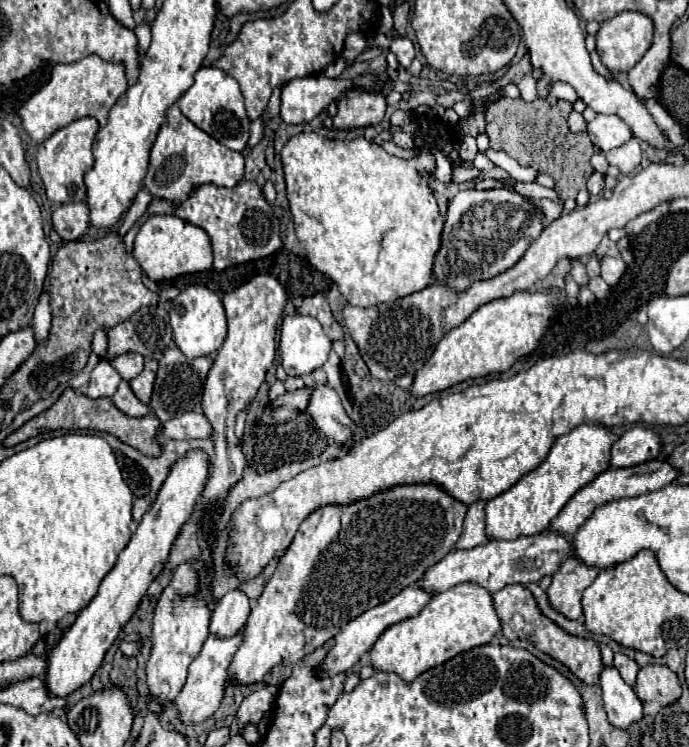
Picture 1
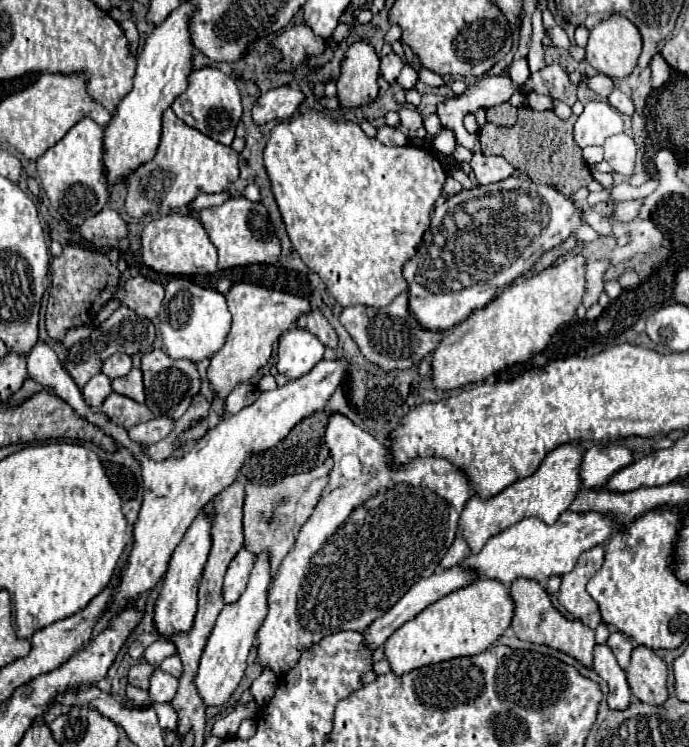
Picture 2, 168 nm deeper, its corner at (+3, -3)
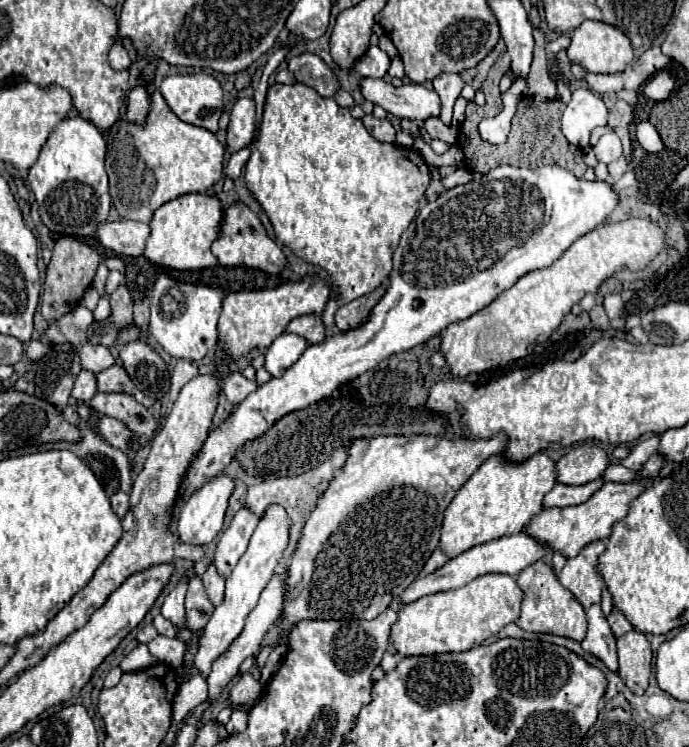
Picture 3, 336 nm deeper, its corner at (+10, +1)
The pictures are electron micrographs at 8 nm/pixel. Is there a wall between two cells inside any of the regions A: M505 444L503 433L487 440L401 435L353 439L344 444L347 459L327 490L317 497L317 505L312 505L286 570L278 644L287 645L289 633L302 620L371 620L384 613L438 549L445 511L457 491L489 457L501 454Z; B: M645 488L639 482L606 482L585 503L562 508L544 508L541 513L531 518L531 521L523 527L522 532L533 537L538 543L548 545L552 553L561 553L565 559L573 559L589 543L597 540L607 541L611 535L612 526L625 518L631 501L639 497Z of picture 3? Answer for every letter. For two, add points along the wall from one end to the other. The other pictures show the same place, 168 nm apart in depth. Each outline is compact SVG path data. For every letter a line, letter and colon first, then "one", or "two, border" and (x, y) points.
A: one
B: one

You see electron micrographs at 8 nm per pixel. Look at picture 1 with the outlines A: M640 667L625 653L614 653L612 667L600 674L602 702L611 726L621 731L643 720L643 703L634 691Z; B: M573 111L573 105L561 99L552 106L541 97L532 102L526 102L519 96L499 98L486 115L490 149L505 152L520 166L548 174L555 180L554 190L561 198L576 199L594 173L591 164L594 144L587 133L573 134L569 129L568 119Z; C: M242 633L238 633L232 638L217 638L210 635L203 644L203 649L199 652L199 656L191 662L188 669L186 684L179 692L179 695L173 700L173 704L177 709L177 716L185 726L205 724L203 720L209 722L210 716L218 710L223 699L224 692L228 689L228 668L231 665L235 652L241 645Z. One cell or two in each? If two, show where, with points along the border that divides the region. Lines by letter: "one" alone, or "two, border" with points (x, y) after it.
A: two, border (612, 667), (618, 671), (618, 674), (626, 683), (633, 687)
B: one
C: one

